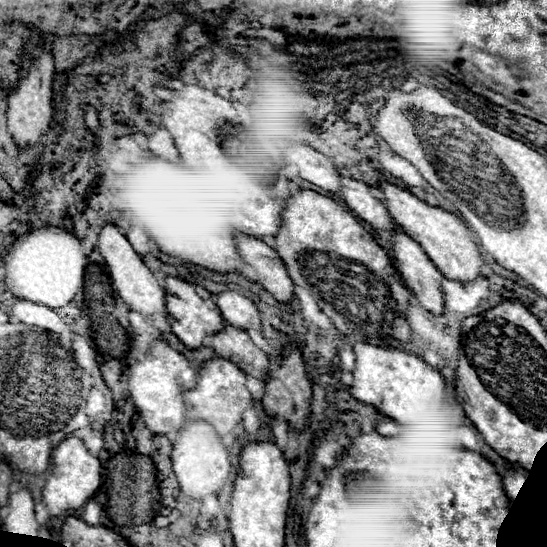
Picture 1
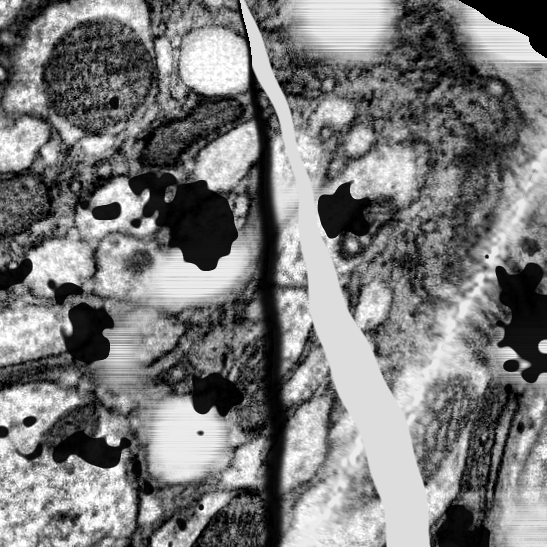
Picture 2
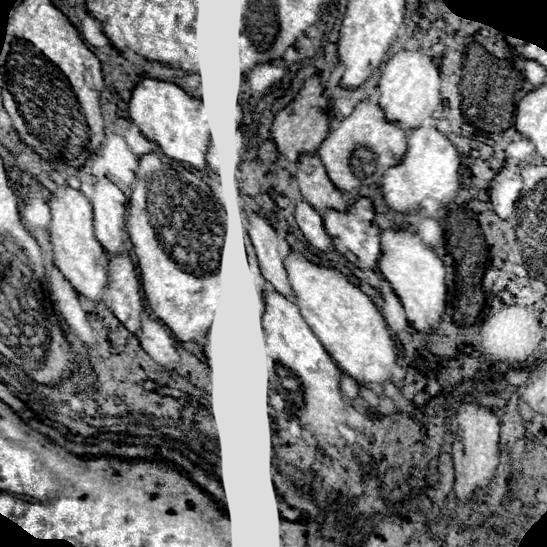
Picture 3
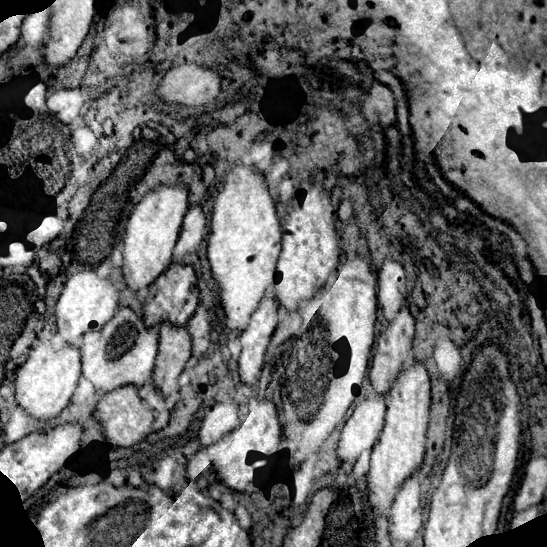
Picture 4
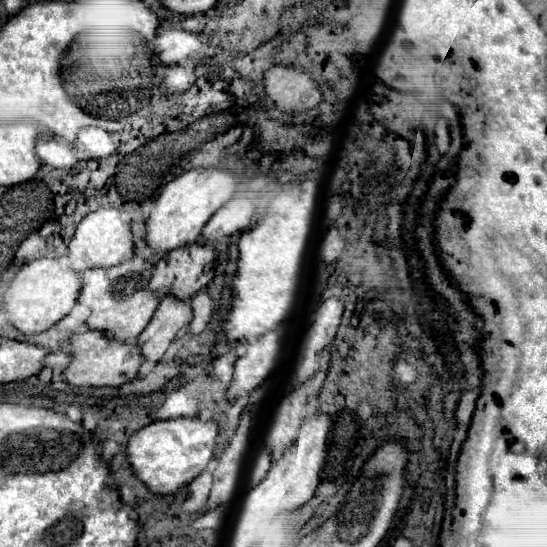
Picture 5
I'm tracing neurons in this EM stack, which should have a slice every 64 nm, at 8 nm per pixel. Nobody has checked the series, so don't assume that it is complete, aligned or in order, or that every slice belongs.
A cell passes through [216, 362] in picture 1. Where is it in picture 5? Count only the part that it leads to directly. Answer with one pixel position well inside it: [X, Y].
[120, 301]

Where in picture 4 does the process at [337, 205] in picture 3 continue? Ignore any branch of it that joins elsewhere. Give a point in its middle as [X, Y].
[176, 346]

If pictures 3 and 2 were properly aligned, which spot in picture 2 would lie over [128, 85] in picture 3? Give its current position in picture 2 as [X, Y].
[163, 492]

